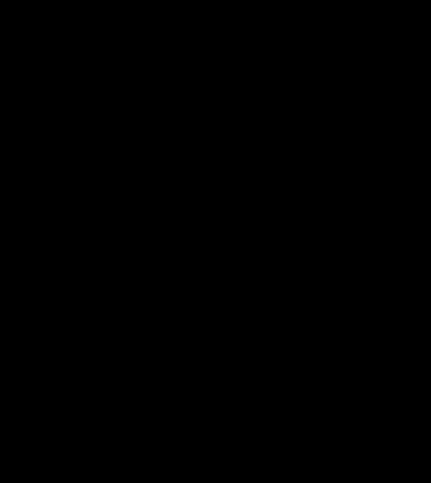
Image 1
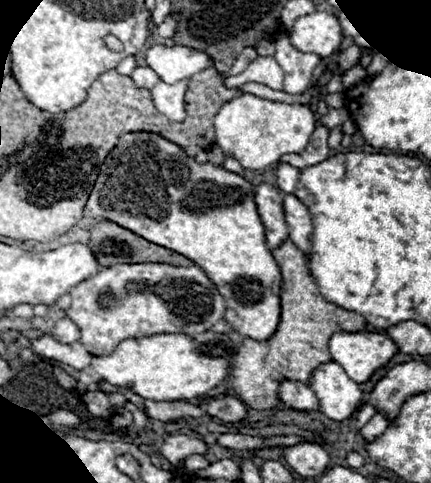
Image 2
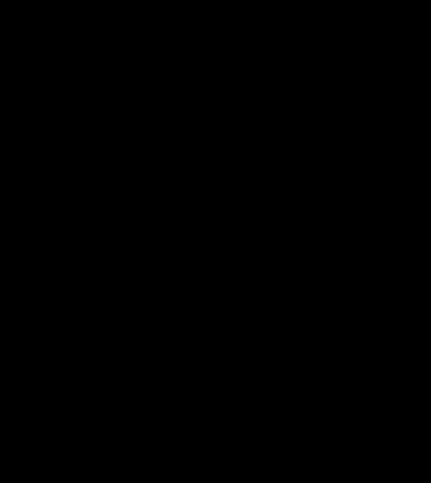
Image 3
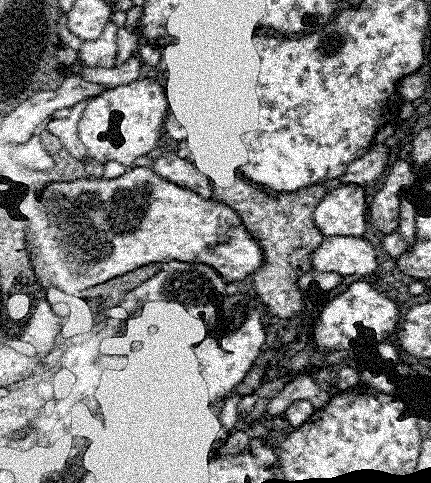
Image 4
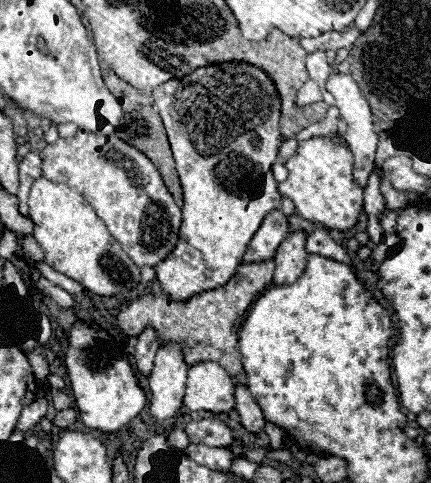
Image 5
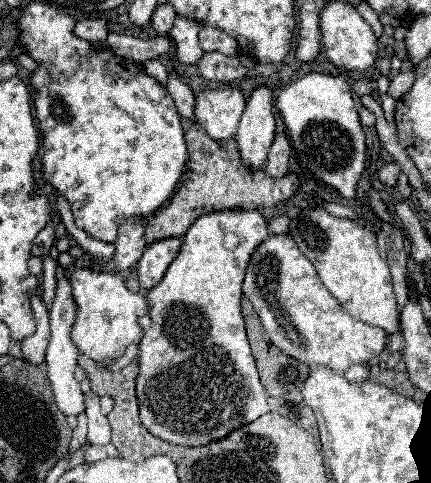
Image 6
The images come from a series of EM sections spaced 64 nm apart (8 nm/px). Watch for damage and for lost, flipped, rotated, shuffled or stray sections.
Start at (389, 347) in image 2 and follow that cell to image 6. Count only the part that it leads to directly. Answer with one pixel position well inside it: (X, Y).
(219, 112)

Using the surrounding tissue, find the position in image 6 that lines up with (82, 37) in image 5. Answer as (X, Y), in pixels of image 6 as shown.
(335, 463)

